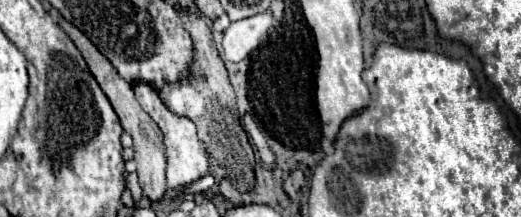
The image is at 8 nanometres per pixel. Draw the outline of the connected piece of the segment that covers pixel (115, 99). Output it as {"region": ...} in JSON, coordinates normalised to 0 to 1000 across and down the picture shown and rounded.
{"region":[[[111,74],[111,111],[119,120],[119,138],[138,175],[138,194],[146,203],[146,221],[154,230],[154,249],[161,258],[177,350],[184,359],[184,378],[192,387],[196,424],[207,442],[219,516],[226,525],[234,590],[242,618],[253,627],[257,645],[257,737],[265,756],[265,820],[269,820],[269,866],[273,885],[288,912],[288,922],[307,922],[319,894],[319,820],[315,820],[315,783],[319,783],[319,719],[315,719],[315,682],[311,682],[311,608],[307,590],[296,571],[296,553],[269,498],[269,479],[257,452],[253,396],[226,341],[226,323],[215,304],[215,286],[196,258],[188,240],[188,221],[165,175],[161,147],[154,147],[134,92],[127,92],[123,74]]]}

